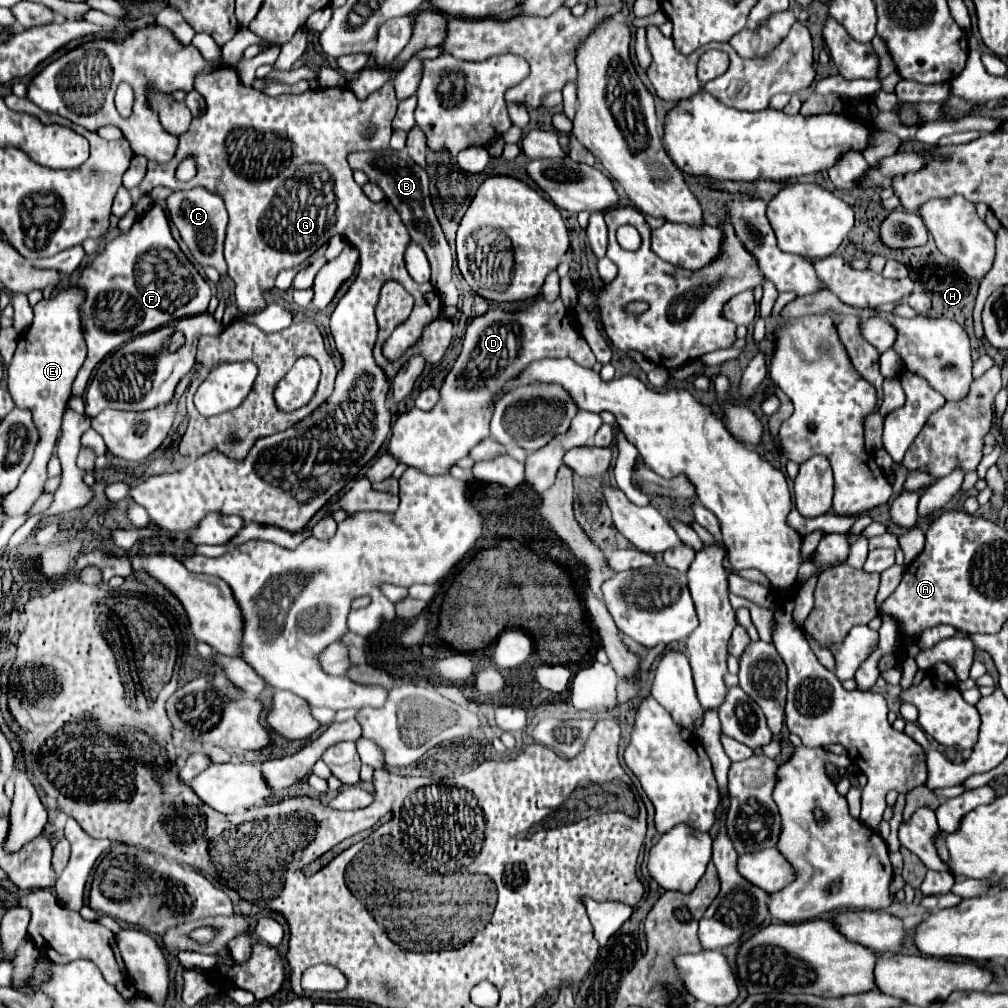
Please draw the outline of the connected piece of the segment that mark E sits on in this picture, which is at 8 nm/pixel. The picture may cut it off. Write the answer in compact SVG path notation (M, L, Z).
M74 285L58 291L50 299L42 299L40 303L36 303L34 321L28 333L24 335L24 339L18 341L14 359L8 365L8 379L6 379L8 391L16 407L32 411L32 419L36 421L36 429L40 431L40 445L36 447L34 459L28 465L26 473L22 475L20 485L4 497L4 511L8 513L8 517L26 513L44 491L46 463L60 435L62 415L68 397L72 393L72 383L86 359L86 343L80 323L80 307L84 305L84 301L86 301L84 289Z

